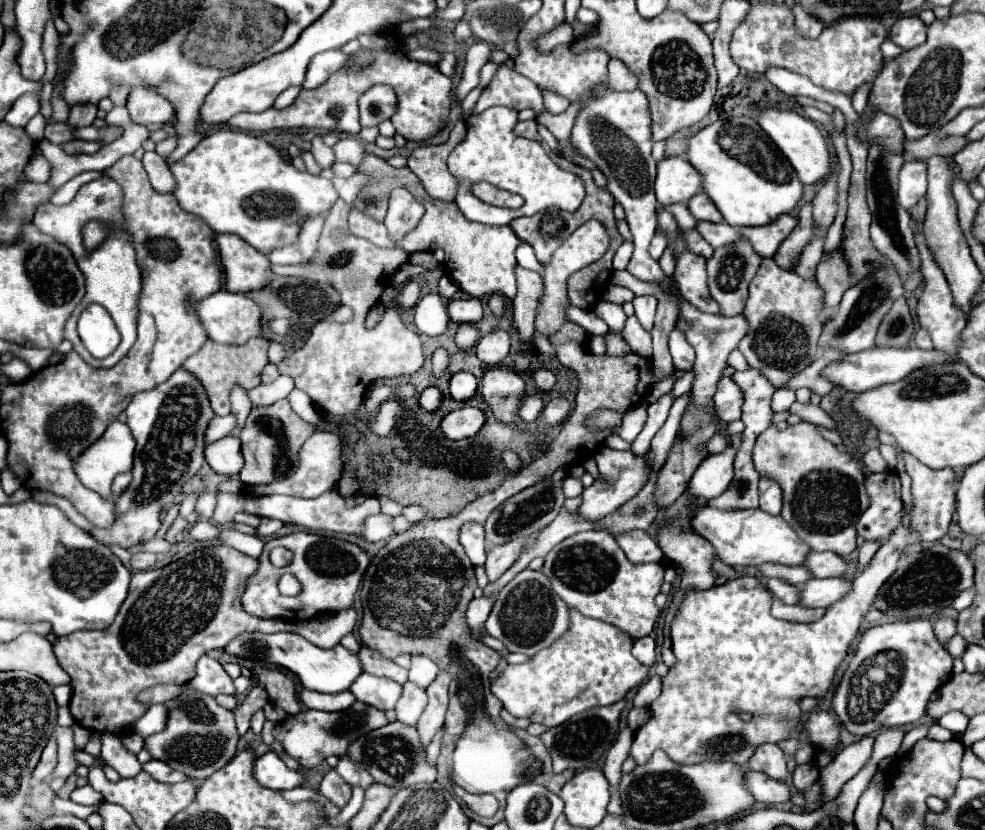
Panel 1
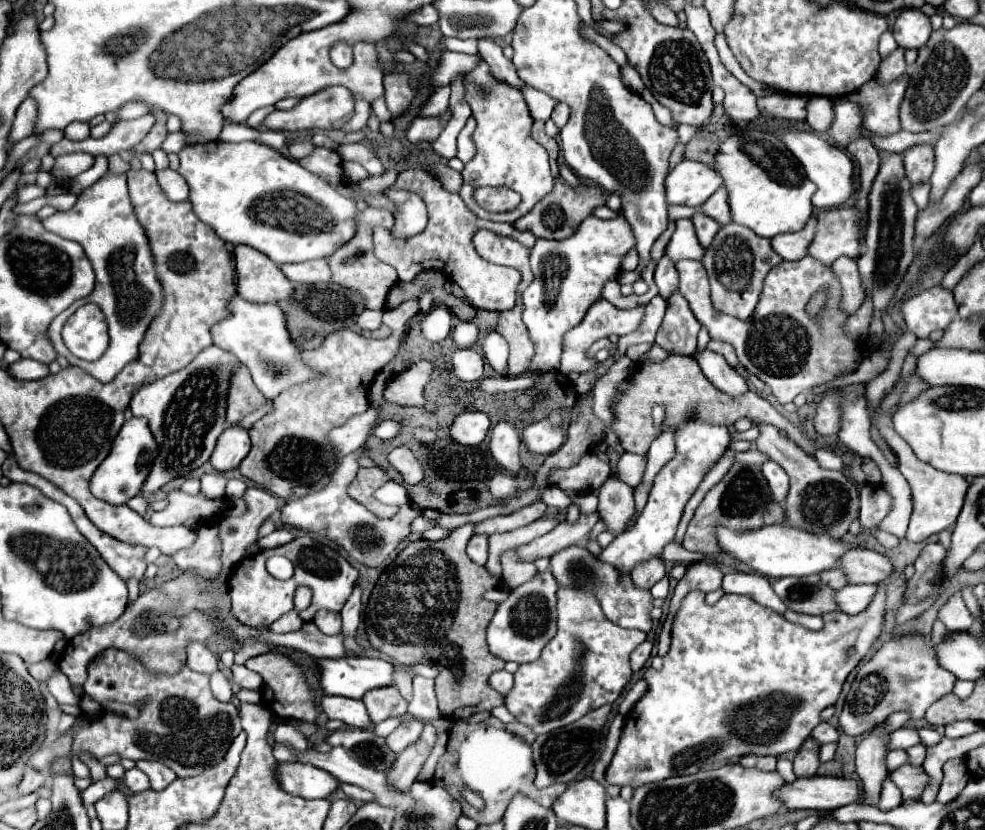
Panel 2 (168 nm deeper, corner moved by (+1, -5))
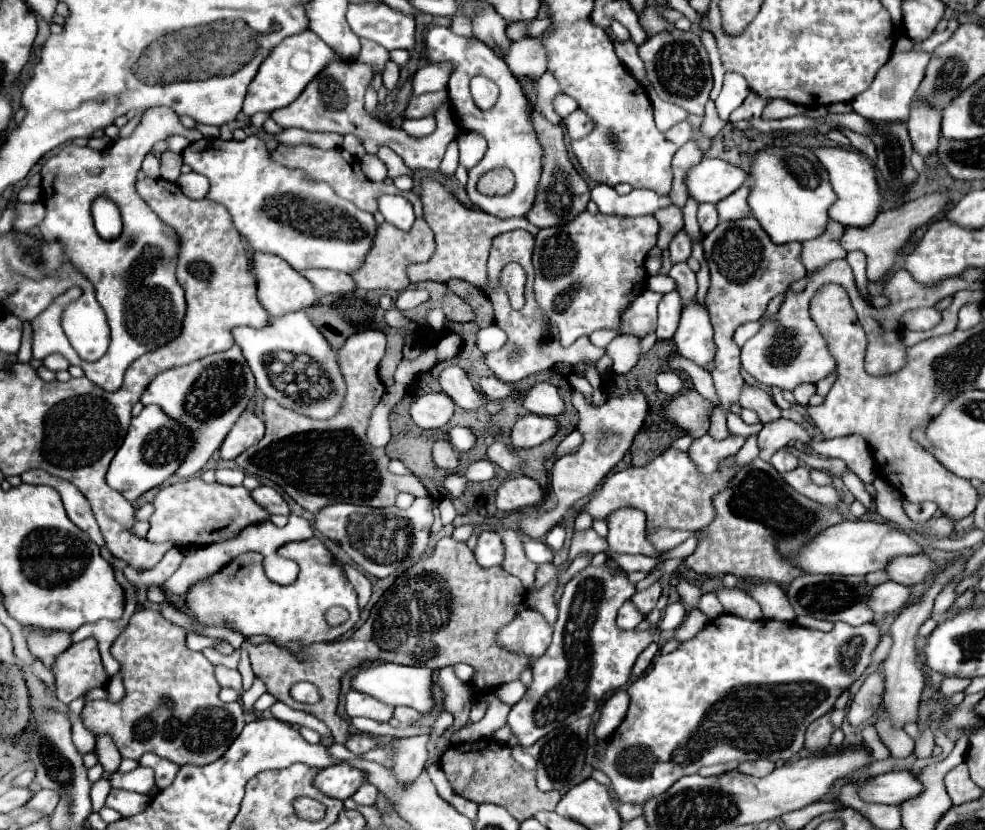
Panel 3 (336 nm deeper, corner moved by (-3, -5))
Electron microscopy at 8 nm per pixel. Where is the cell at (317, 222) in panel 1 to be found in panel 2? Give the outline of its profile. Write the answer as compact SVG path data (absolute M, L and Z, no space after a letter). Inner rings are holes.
M310 260L300 264L282 264L280 266L284 276L298 284L318 284L318 282L330 282L330 268L326 260Z

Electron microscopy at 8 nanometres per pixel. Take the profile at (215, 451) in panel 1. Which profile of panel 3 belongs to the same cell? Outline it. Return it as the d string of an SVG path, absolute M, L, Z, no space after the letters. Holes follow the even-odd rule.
M246 410L232 426L230 434L224 438L220 446L220 456L224 460L234 460L246 448L254 446L262 436L264 436L264 422L254 412Z

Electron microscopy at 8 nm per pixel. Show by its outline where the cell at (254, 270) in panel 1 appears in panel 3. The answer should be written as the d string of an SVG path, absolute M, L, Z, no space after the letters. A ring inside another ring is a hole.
M254 254L254 274L258 280L258 300L270 316L284 316L286 312L298 312L318 304L318 292L314 290L314 286L290 264L286 264L286 260L274 254Z

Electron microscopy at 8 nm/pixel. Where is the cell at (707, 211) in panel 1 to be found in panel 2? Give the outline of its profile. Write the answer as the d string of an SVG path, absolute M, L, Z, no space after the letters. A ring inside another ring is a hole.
M718 188L718 192L714 192L702 206L698 206L700 212L704 212L706 216L710 216L712 220L716 220L720 226L722 224L730 224L730 208L728 208L728 198L726 198L726 188Z

